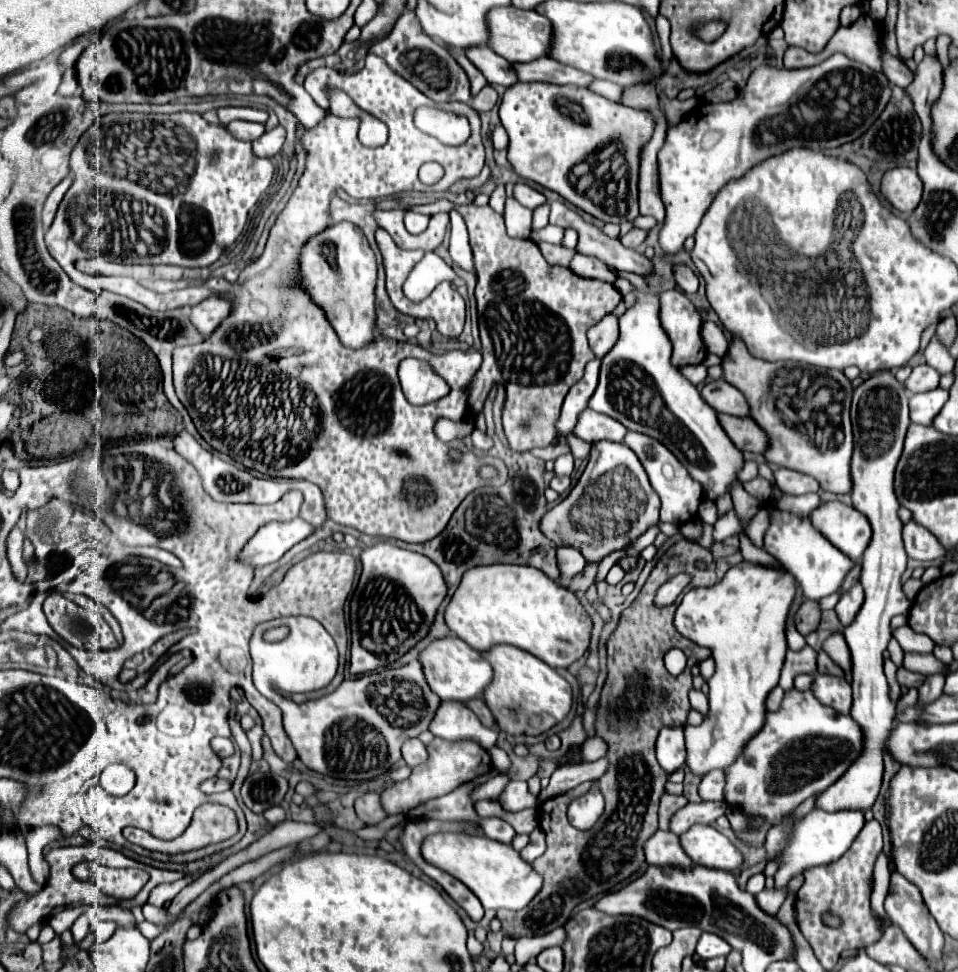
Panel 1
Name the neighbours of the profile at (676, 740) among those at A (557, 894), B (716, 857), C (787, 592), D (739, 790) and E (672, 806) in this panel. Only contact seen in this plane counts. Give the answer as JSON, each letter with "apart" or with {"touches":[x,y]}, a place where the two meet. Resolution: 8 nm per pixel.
{"A":{"touches":[654,746]},"B":"apart","C":{"touches":[684,746]},"D":"apart","E":"apart"}

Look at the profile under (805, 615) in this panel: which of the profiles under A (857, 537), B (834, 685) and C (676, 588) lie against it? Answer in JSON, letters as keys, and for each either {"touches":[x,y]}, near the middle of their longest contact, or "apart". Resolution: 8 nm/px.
{"A":"apart","B":"apart","C":"apart"}

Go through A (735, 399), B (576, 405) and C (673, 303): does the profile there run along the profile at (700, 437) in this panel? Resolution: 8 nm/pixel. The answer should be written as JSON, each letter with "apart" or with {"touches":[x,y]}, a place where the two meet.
{"A":{"touches":[708,403]},"B":{"touches":[597,383]},"C":{"touches":[666,333]}}

